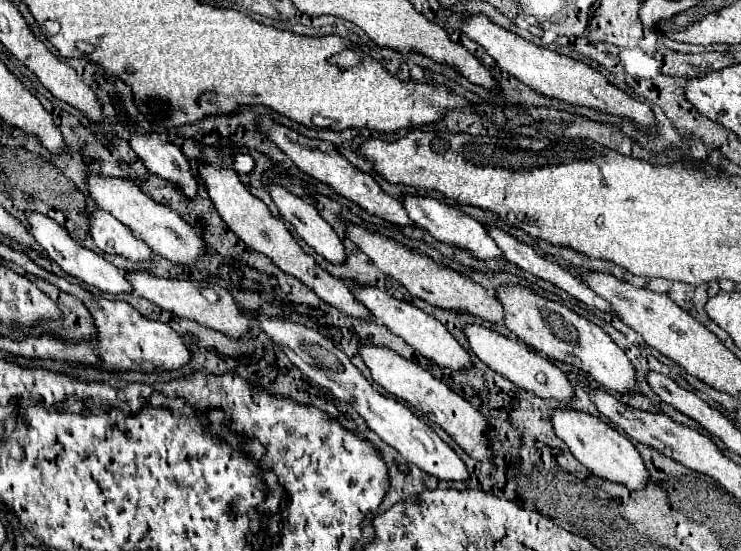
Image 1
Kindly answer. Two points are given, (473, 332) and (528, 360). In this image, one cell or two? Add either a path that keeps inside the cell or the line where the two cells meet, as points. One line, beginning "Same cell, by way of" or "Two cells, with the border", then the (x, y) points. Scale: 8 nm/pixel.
Same cell, by way of (500, 348)

